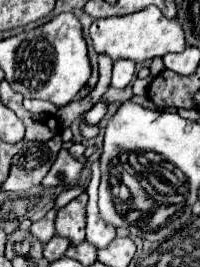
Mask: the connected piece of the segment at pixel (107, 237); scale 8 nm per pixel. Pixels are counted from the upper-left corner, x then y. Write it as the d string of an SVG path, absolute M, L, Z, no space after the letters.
M99 160L92 164L91 182L87 186L87 194L89 194L89 202L87 202L87 242L93 244L95 248L103 248L107 246L113 238L115 238L115 226L107 224L101 216L99 216L98 208L98 187L101 180L101 171Z

